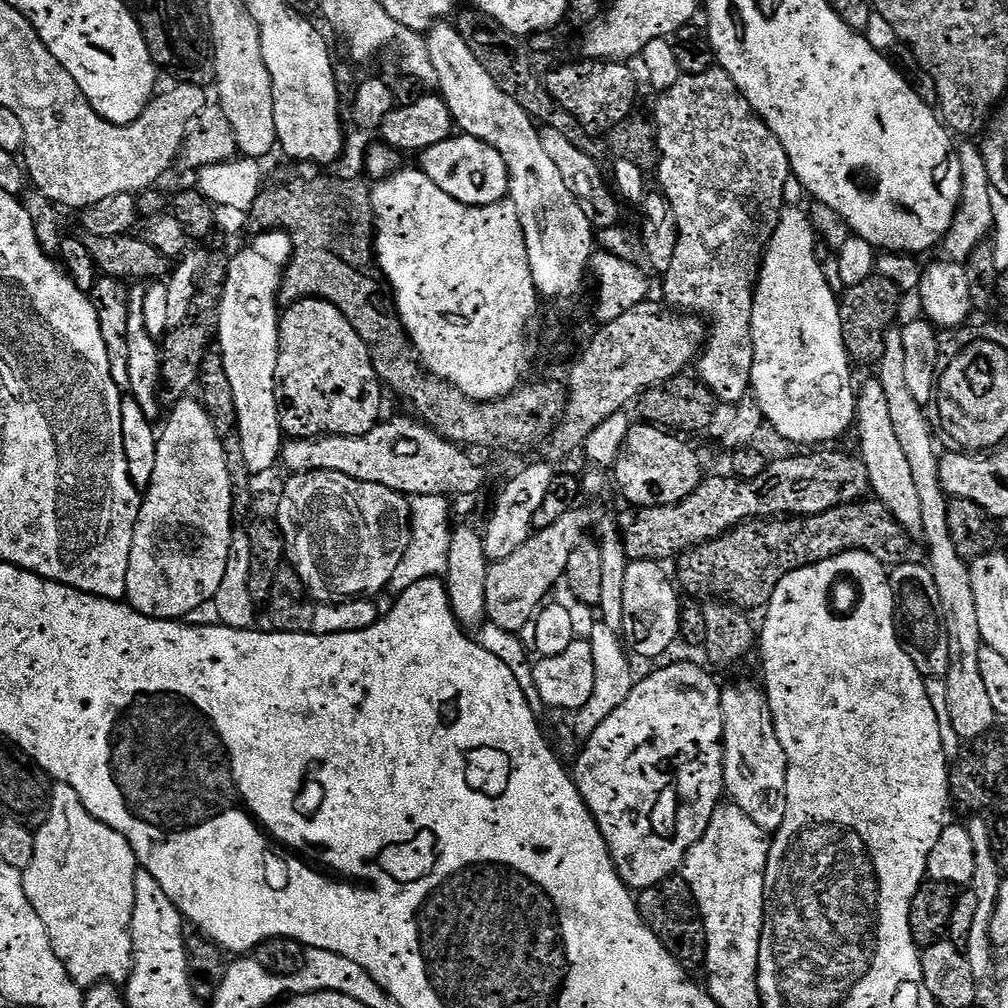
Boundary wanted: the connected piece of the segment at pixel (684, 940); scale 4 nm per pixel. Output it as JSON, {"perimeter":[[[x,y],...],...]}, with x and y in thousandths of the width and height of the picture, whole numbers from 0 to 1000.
{"perimeter":[[[678,868],[662,869],[657,875],[638,882],[633,889],[635,910],[661,938],[661,942],[680,958],[697,957],[700,950],[700,923],[692,895]]]}

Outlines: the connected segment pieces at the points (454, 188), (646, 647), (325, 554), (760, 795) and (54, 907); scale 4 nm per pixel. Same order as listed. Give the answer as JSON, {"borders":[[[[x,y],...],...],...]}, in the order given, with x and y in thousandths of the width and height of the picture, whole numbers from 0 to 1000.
{"borders":[[[[449,133],[443,139],[436,139],[422,151],[416,152],[416,166],[425,174],[427,181],[435,188],[442,188],[446,196],[471,206],[481,206],[487,202],[497,201],[504,192],[504,170],[498,153],[490,145],[482,145],[469,135]]],[[[629,556],[620,567],[618,608],[620,610],[618,634],[628,648],[647,655],[655,651],[667,638],[672,637],[675,628],[675,606],[677,591],[672,580],[658,567],[649,556]]],[[[300,468],[285,474],[286,481],[278,492],[276,519],[282,531],[285,559],[294,564],[307,592],[314,600],[376,592],[376,587],[384,584],[387,573],[391,573],[391,565],[395,565],[395,558],[399,558],[407,542],[409,506],[406,493],[383,482],[359,478],[334,468]]],[[[738,675],[735,679],[719,682],[714,688],[716,716],[718,717],[718,784],[721,793],[730,798],[759,827],[768,827],[780,812],[780,748],[776,736],[772,736],[766,705],[762,699],[762,688],[753,678]]],[[[57,777],[52,783],[52,807],[42,820],[35,822],[34,855],[22,866],[26,891],[42,911],[54,946],[65,958],[69,970],[81,982],[95,976],[126,977],[131,964],[131,912],[133,911],[133,871],[137,854],[121,827],[97,815],[81,800],[81,792],[67,778]]]]}

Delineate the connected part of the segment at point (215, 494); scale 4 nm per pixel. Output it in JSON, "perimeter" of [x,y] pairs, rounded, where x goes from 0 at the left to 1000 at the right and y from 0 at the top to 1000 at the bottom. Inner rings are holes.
{"perimeter":[[[182,395],[172,400],[169,407],[171,410],[162,418],[163,429],[158,430],[155,438],[155,457],[153,458],[153,470],[151,477],[147,479],[145,487],[142,489],[139,498],[139,509],[137,510],[137,518],[133,522],[133,542],[129,546],[129,565],[125,569],[125,592],[126,598],[130,599],[134,607],[139,607],[142,611],[152,611],[154,615],[179,615],[185,613],[192,605],[196,605],[196,601],[200,601],[200,597],[205,595],[213,595],[216,589],[216,581],[220,581],[220,569],[224,569],[224,554],[228,550],[228,538],[232,527],[232,509],[230,507],[230,479],[228,478],[228,466],[224,466],[224,450],[220,446],[220,438],[216,435],[216,427],[212,427],[212,419],[208,419],[208,411],[202,406],[197,396]],[[206,480],[214,484],[206,486]]]}

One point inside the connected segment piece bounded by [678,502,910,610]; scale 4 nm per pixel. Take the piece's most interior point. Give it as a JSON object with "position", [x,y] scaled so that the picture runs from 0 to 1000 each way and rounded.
{"position":[738,563]}

